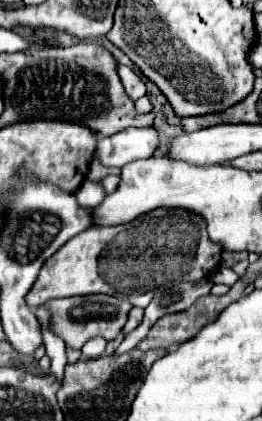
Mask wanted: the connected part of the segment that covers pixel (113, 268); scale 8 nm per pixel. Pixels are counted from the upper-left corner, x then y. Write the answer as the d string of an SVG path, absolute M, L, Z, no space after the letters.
M154 209L150 213L136 217L134 221L126 225L114 225L114 227L94 225L88 231L80 233L78 237L70 239L60 251L56 251L44 263L38 275L38 281L26 295L26 301L34 309L58 297L106 293L106 295L116 295L116 297L128 295L128 301L132 305L144 309L150 303L154 289L168 281L174 281L174 273L176 273L176 281L198 281L202 277L214 275L222 259L220 255L222 255L222 245L210 241L206 233L206 219L202 215L186 211L186 209Z

